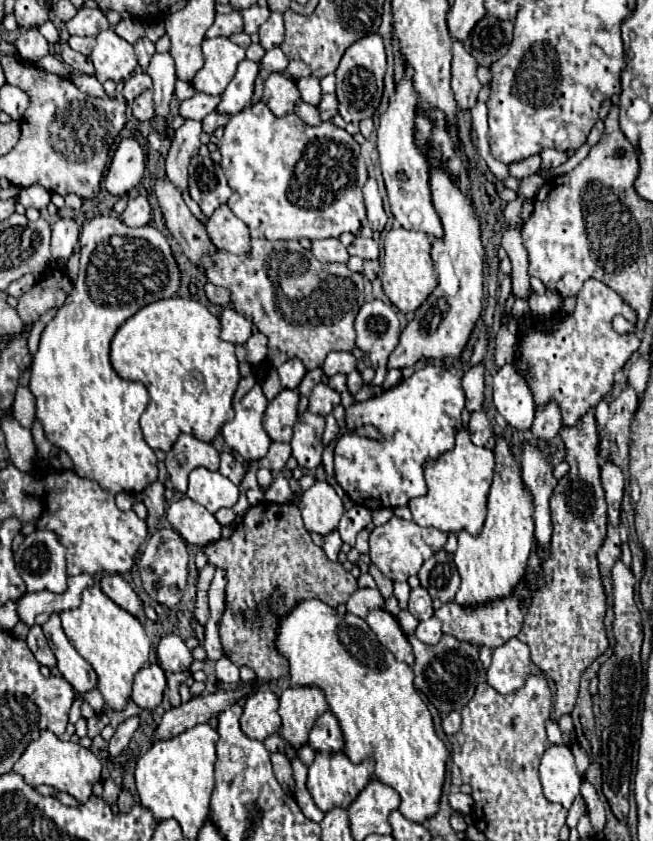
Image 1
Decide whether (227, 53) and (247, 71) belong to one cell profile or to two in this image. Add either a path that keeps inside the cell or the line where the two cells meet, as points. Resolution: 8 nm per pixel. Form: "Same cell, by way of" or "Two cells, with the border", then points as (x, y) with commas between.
Two cells, with the border (221, 96), (233, 80), (239, 63), (246, 58)

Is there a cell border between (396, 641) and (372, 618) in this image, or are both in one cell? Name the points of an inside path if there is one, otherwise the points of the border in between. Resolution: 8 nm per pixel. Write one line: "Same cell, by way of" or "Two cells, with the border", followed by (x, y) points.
Same cell, by way of (387, 627)

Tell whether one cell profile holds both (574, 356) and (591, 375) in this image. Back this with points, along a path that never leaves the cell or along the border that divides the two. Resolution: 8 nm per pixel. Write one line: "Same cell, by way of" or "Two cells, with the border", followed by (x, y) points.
Same cell, by way of (583, 365), (592, 374)

